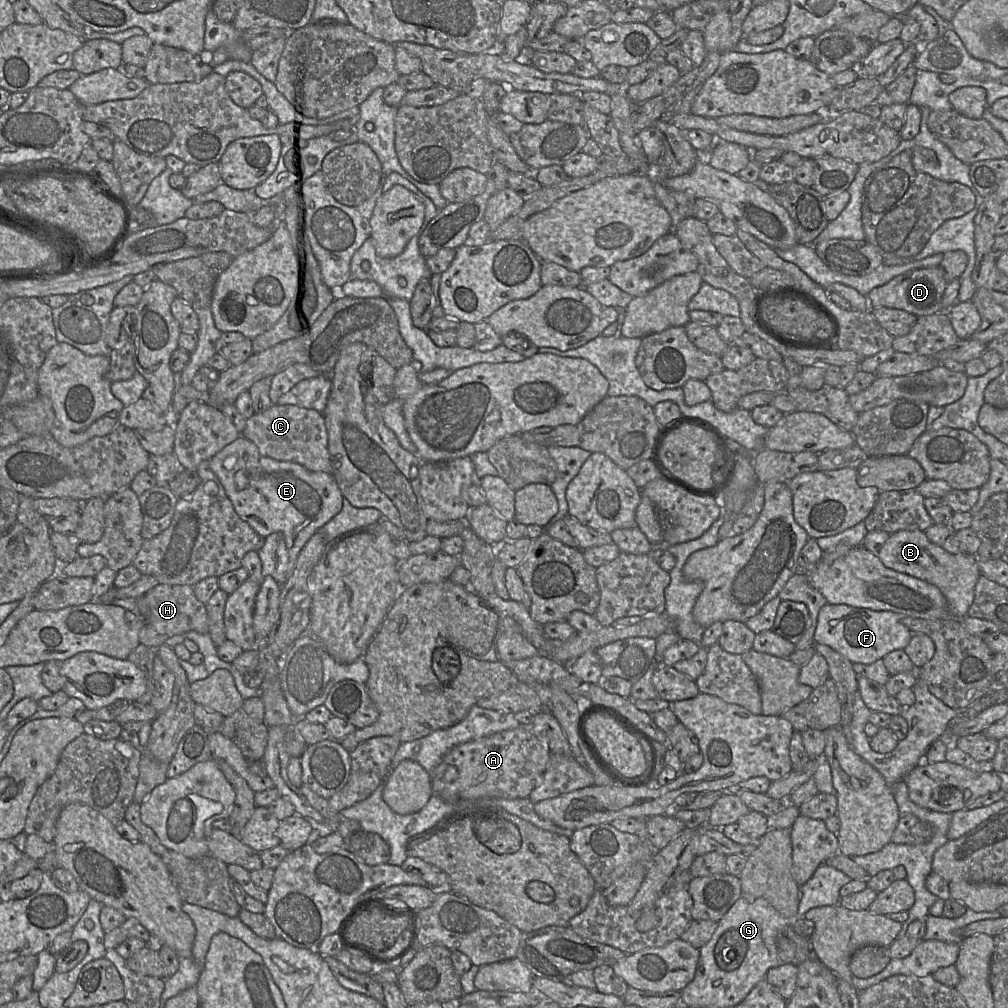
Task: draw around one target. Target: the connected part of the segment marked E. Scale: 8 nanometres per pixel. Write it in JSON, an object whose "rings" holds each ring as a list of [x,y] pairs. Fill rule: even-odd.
{"rings":[[[241,435],[235,441],[225,446],[222,450],[220,450],[212,458],[210,458],[209,467],[220,480],[227,497],[231,500],[233,504],[236,514],[243,521],[248,523],[256,533],[258,533],[260,536],[264,538],[275,532],[280,532],[283,534],[286,542],[286,548],[289,554],[288,576],[285,579],[285,582],[291,575],[295,567],[297,557],[301,552],[301,550],[303,549],[303,547],[305,546],[305,544],[308,542],[308,540],[313,536],[313,534],[319,531],[328,521],[330,521],[336,514],[338,514],[341,511],[343,506],[344,497],[331,473],[310,471],[298,463],[289,462],[289,461],[278,461],[278,460],[263,456],[260,454],[259,449],[254,443],[242,437]]]}

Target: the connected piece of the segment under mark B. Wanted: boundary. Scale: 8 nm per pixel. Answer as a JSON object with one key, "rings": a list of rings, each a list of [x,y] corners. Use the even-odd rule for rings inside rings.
{"rings":[[[901,530],[890,534],[877,556],[887,568],[937,586],[947,599],[954,618],[967,616],[974,600],[975,586],[982,574],[977,556],[970,553],[951,554],[942,546],[932,543],[924,531],[917,530]]]}

